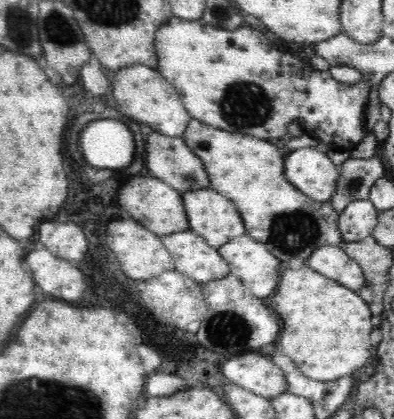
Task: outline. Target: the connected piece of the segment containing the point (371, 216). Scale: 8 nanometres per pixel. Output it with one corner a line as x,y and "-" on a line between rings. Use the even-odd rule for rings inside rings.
353,200
339,213
337,220
339,234
345,242
362,240
373,234
374,225
378,222
378,210
373,202

